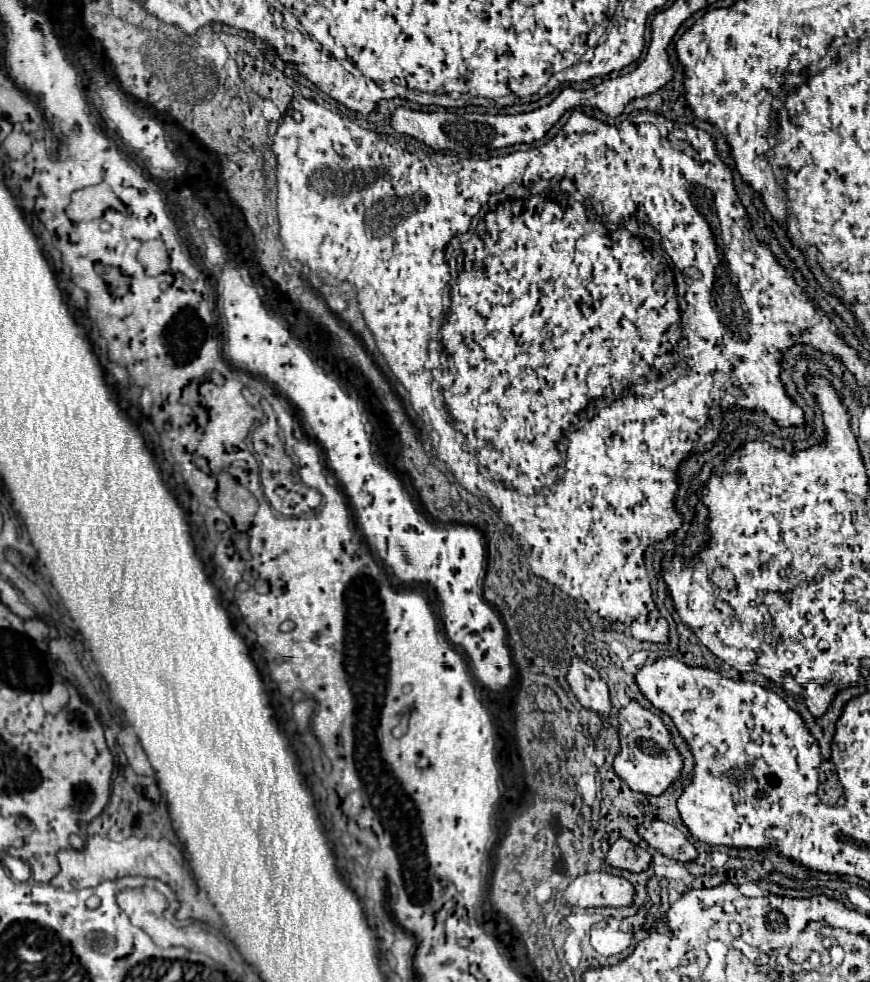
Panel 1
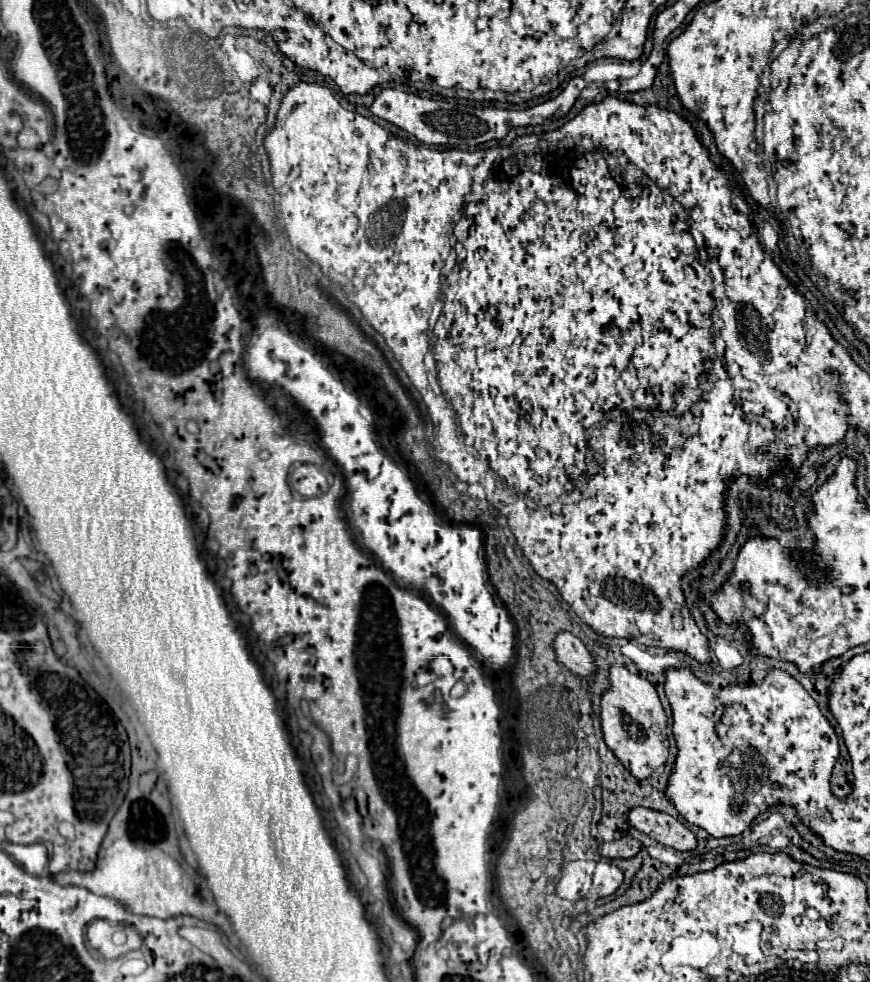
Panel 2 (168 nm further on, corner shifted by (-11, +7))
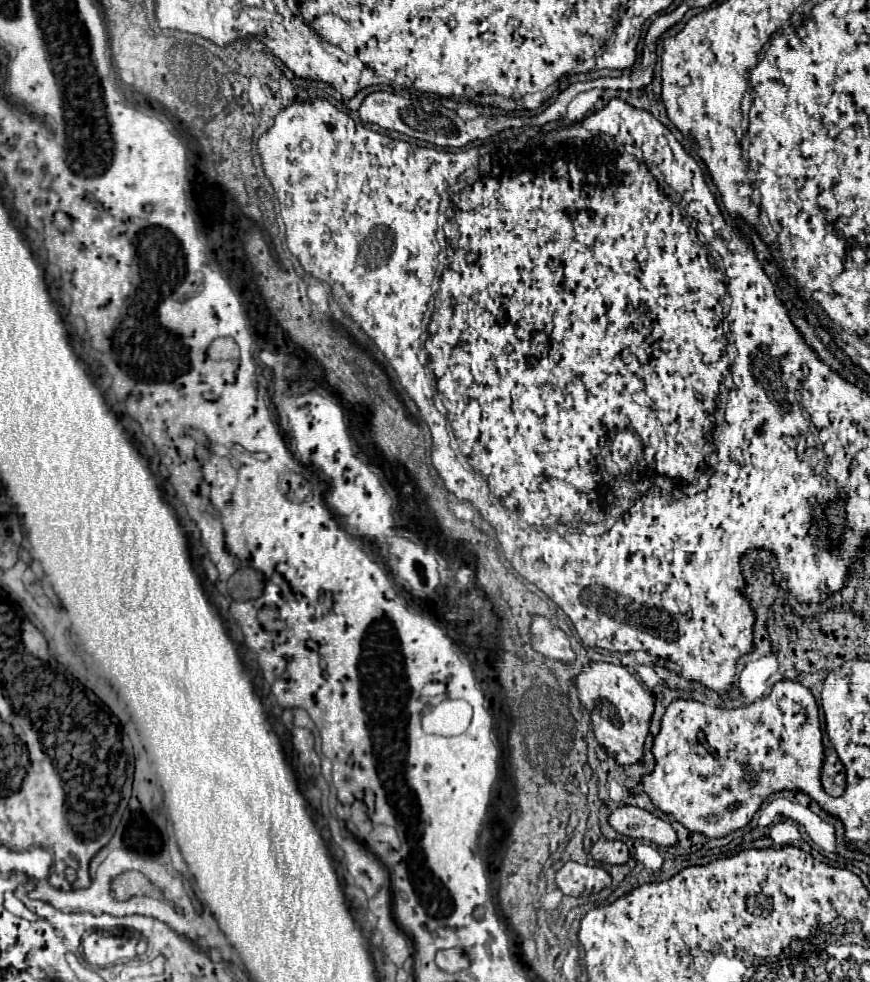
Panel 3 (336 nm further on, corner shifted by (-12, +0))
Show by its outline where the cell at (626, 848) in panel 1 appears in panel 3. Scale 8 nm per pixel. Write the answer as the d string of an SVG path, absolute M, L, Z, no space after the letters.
M608 839L596 841L590 855L594 861L610 865L624 865L630 859L630 851L622 841L608 841Z

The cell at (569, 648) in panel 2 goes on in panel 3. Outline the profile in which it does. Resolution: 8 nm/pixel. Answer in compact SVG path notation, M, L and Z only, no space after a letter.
M534 617L530 635L532 635L532 647L544 657L562 661L566 665L576 661L576 653L570 645L568 635L562 629L554 627L546 617Z

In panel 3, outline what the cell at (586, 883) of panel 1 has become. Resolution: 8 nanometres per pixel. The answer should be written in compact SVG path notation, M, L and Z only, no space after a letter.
M568 861L556 873L556 885L564 895L580 897L610 887L612 879L602 867L590 867L590 865L580 865L580 863Z

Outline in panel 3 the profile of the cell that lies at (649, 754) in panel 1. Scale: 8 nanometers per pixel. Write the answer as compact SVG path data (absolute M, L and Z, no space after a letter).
M590 663L576 677L580 701L590 709L594 735L618 765L634 765L644 759L644 741L650 733L650 721L654 713L654 697L626 671L622 665Z

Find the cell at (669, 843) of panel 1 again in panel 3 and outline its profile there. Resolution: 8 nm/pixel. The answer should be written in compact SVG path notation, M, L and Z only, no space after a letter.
M630 805L618 807L610 815L610 825L626 837L648 839L650 843L664 845L664 847L678 845L676 831L672 829L670 823L666 823L660 817L652 815L650 811L644 811L638 807L630 807Z

